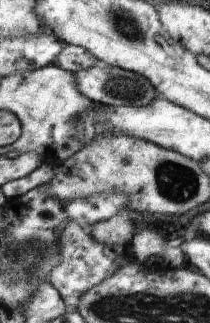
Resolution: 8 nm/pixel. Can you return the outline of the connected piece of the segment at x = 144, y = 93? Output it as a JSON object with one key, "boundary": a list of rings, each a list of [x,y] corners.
{"boundary":[[[92,66],[73,73],[75,88],[99,106],[147,106],[158,95],[147,78],[116,67]]]}

